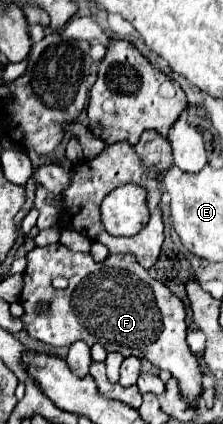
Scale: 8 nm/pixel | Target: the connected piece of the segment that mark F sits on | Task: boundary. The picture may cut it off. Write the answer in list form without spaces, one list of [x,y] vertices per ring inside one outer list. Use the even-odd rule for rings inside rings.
[[[58,242],[34,248],[26,258],[28,266],[20,304],[24,306],[24,332],[30,338],[52,346],[70,346],[76,340],[82,340],[88,346],[100,342],[108,352],[146,358],[154,366],[168,370],[178,378],[182,396],[192,404],[198,404],[198,396],[202,392],[202,370],[198,358],[186,344],[184,302],[174,296],[166,284],[152,278],[138,264],[134,254],[110,254],[104,262],[96,262],[90,252],[72,252]],[[56,276],[68,278],[70,284],[66,290],[56,290],[52,286],[52,278]],[[42,300],[50,302],[50,310],[40,318],[34,308]]]

